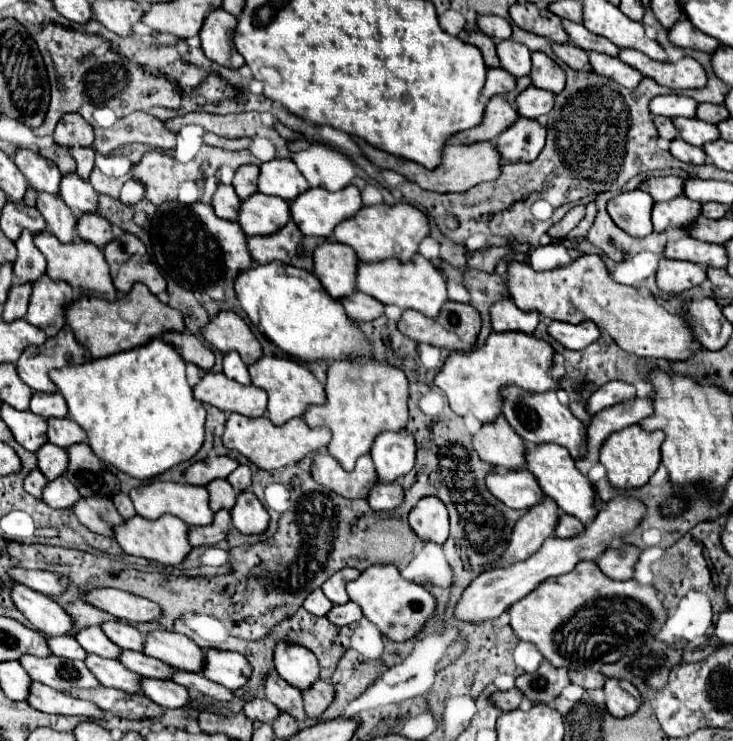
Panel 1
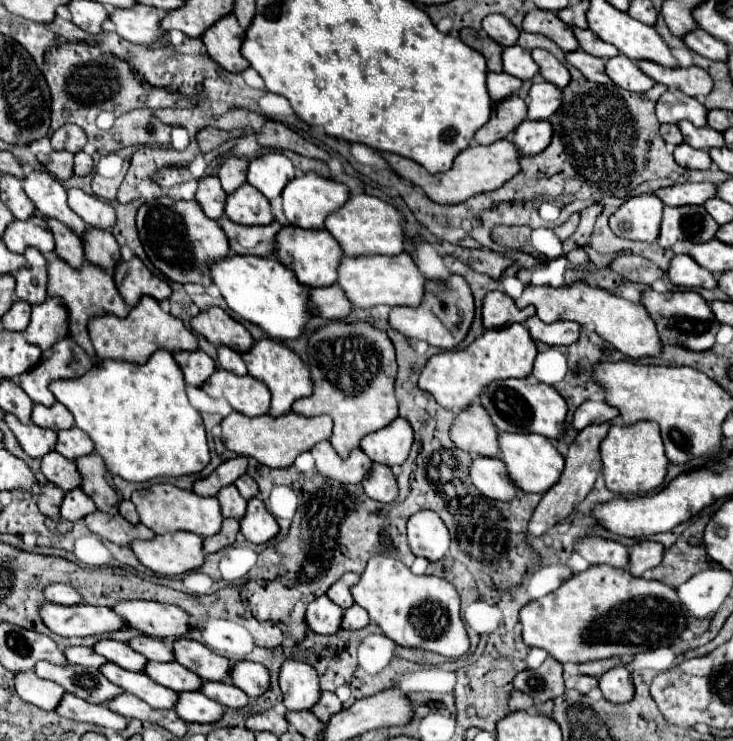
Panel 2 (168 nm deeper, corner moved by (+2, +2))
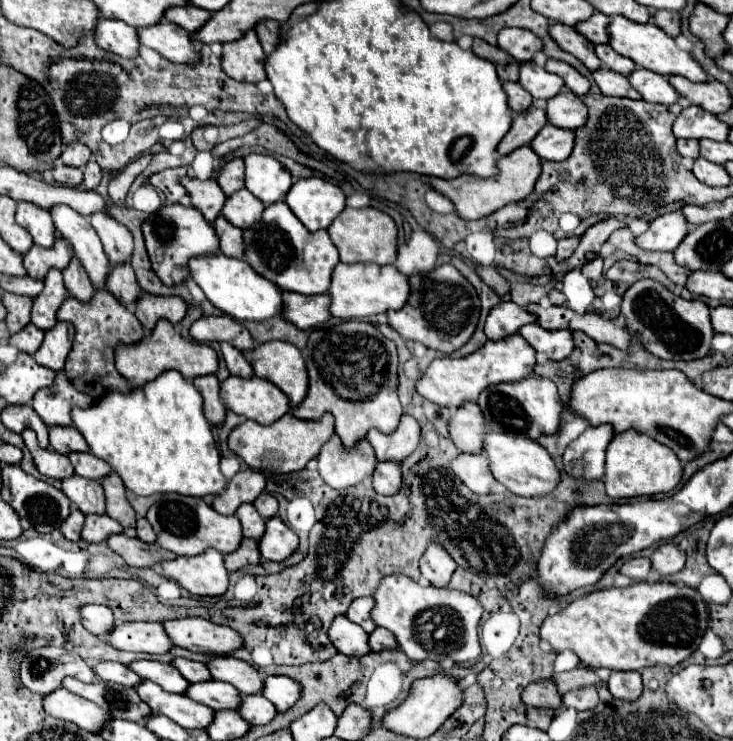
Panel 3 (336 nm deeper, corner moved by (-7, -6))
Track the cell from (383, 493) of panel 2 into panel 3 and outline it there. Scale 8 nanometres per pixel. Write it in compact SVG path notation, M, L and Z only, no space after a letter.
M378 463L376 473L372 475L372 487L380 495L396 495L402 487L402 473L400 465L396 463Z

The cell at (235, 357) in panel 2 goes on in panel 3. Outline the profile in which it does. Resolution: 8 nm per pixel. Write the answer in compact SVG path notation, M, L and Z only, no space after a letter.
M222 343L220 349L222 349L224 361L226 361L226 365L228 365L228 371L230 371L232 375L242 377L242 379L250 379L250 377L254 375L252 365L244 359L244 355L242 355L236 347L232 347L232 345L228 345L228 343Z

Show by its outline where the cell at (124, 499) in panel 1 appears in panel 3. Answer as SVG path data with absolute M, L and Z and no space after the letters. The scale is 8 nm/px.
M138 519L136 533L138 533L140 541L146 541L146 543L154 543L156 541L156 533L154 533L152 525L148 523L148 519Z

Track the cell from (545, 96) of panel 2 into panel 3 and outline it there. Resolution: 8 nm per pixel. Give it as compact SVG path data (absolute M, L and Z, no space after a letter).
M562 89L556 97L548 99L546 105L548 123L562 129L576 129L586 121L586 105L572 91Z

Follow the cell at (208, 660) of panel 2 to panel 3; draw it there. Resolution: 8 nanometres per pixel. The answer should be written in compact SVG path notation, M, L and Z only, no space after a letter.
M212 657L206 663L212 679L226 681L234 685L242 695L252 695L260 691L260 685L264 683L260 671L246 661L240 661L236 657Z

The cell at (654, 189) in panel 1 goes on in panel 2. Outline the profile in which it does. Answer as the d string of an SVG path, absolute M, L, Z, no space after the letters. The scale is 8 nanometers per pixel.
M683 183L667 189L655 191L655 195L669 207L681 205L705 205L705 201L717 195L717 185L713 183Z

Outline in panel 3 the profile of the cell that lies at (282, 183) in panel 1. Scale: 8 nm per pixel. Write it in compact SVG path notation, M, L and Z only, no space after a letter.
M248 155L246 163L246 187L264 203L272 205L286 197L294 179L292 173L270 155Z

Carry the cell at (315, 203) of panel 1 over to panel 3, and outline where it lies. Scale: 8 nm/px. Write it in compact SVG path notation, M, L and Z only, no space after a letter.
M322 177L296 181L284 201L308 231L326 229L346 207L344 191Z

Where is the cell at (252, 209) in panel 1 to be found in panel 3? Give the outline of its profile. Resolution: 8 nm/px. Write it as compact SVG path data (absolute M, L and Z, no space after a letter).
M240 189L232 197L228 197L222 209L222 215L228 221L232 221L234 227L246 229L246 227L252 227L256 221L260 221L262 211L264 211L264 203L256 199L248 189Z

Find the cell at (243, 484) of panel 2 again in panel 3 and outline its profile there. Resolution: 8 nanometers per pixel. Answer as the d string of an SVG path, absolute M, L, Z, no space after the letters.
M266 491L262 495L258 495L258 501L254 501L254 507L256 507L256 511L264 519L268 519L268 517L272 517L272 515L278 513L278 501L270 493L266 493Z

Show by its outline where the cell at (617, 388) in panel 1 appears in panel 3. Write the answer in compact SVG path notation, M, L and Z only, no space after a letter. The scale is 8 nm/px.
M612 425L584 429L564 451L566 473L578 479L600 479L604 475L604 453L612 437Z

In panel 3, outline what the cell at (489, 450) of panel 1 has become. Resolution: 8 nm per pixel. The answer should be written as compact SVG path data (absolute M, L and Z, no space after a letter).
M464 403L456 409L450 419L450 437L462 453L482 453L484 451L484 415L476 403Z

